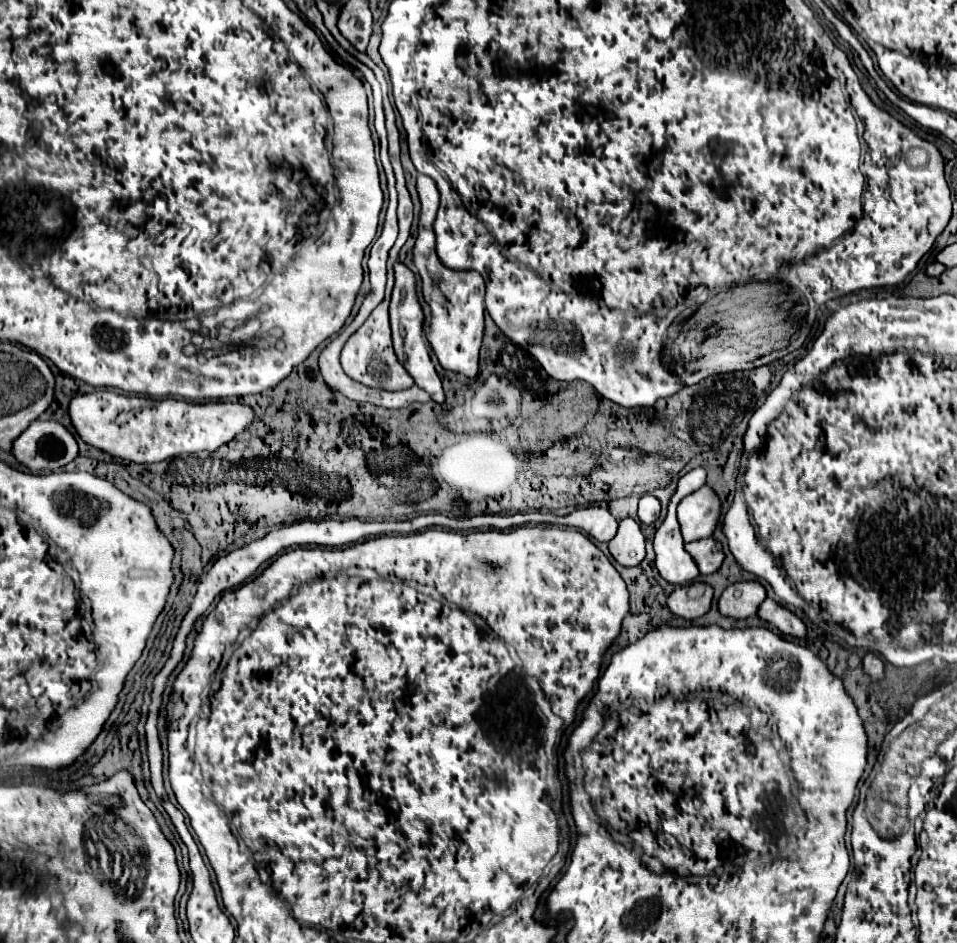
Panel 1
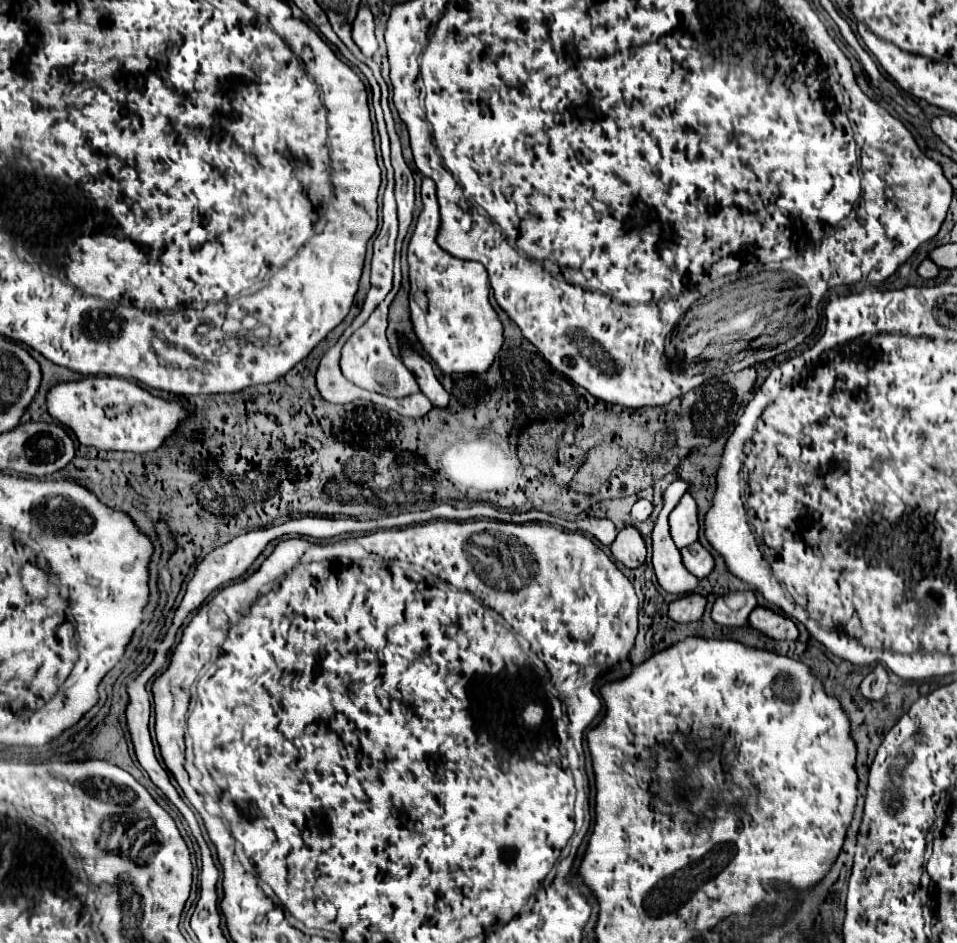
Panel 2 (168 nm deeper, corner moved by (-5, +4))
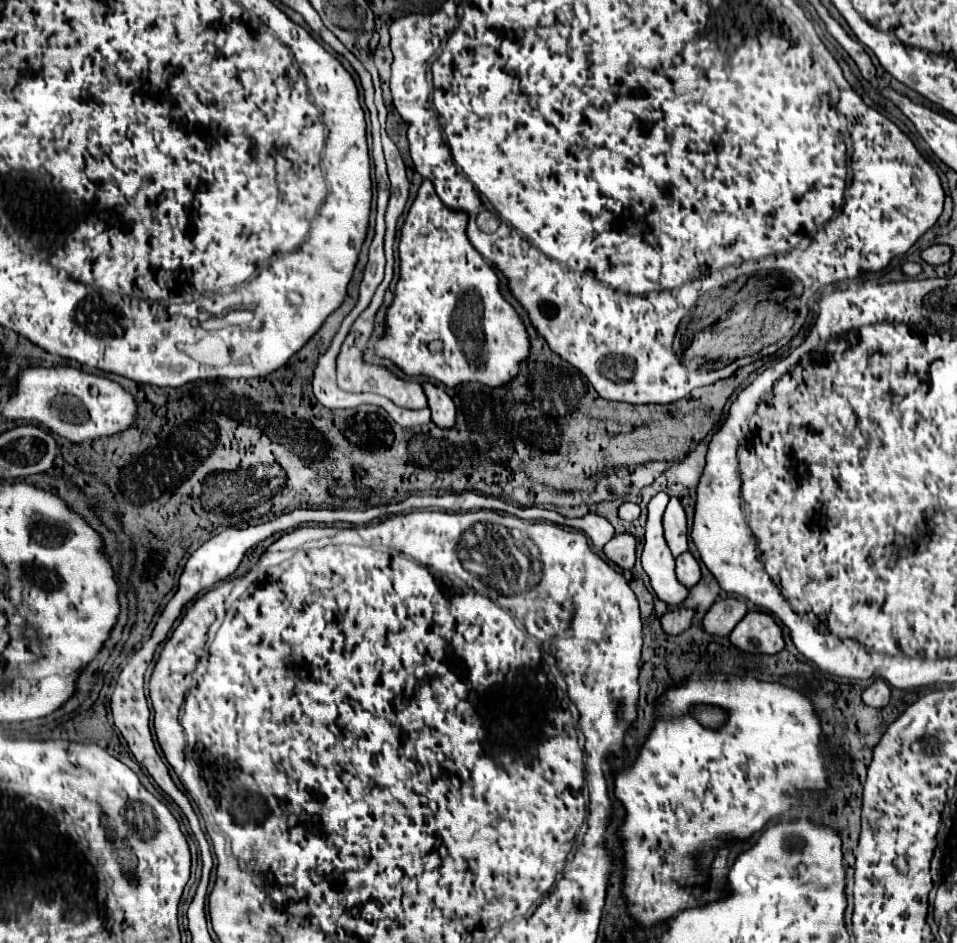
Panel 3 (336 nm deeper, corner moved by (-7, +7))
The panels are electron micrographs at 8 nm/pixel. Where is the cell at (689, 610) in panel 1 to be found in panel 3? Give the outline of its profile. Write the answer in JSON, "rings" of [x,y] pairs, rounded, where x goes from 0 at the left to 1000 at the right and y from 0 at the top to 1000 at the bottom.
{"rings":[[[706,644],[706,646],[698,648],[698,650],[694,650],[690,654],[694,671],[708,673],[708,671],[717,669],[721,665],[721,661],[723,661],[723,652],[725,652],[725,648],[717,646],[717,644]]]}

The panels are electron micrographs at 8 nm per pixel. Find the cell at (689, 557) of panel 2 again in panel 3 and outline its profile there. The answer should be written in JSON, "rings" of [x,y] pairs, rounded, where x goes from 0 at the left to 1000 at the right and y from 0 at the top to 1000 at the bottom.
{"rings":[[[721,584],[706,591],[706,612],[717,625],[723,625],[731,616],[731,599]]]}

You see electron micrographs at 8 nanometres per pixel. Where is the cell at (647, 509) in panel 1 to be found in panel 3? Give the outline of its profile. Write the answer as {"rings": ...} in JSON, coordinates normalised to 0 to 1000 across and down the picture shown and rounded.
{"rings":[[[650,533],[646,540],[646,548],[650,552],[662,552],[669,546],[669,538],[665,533]]]}

